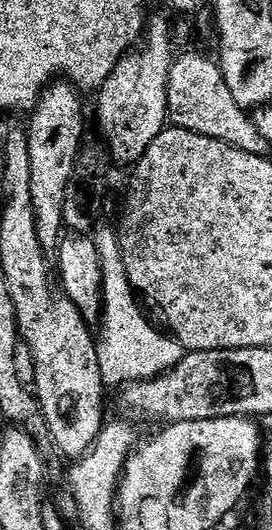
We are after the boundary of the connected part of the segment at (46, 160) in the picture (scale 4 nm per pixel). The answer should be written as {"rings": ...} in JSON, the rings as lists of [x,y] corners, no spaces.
{"rings":[[[54,80],[38,95],[38,104],[29,115],[30,126],[25,127],[28,136],[28,161],[32,163],[32,208],[36,216],[36,236],[48,252],[57,251],[64,237],[64,196],[78,167],[78,156],[83,149],[82,133],[86,130],[86,114],[82,111],[82,98],[77,86],[69,80]]]}

